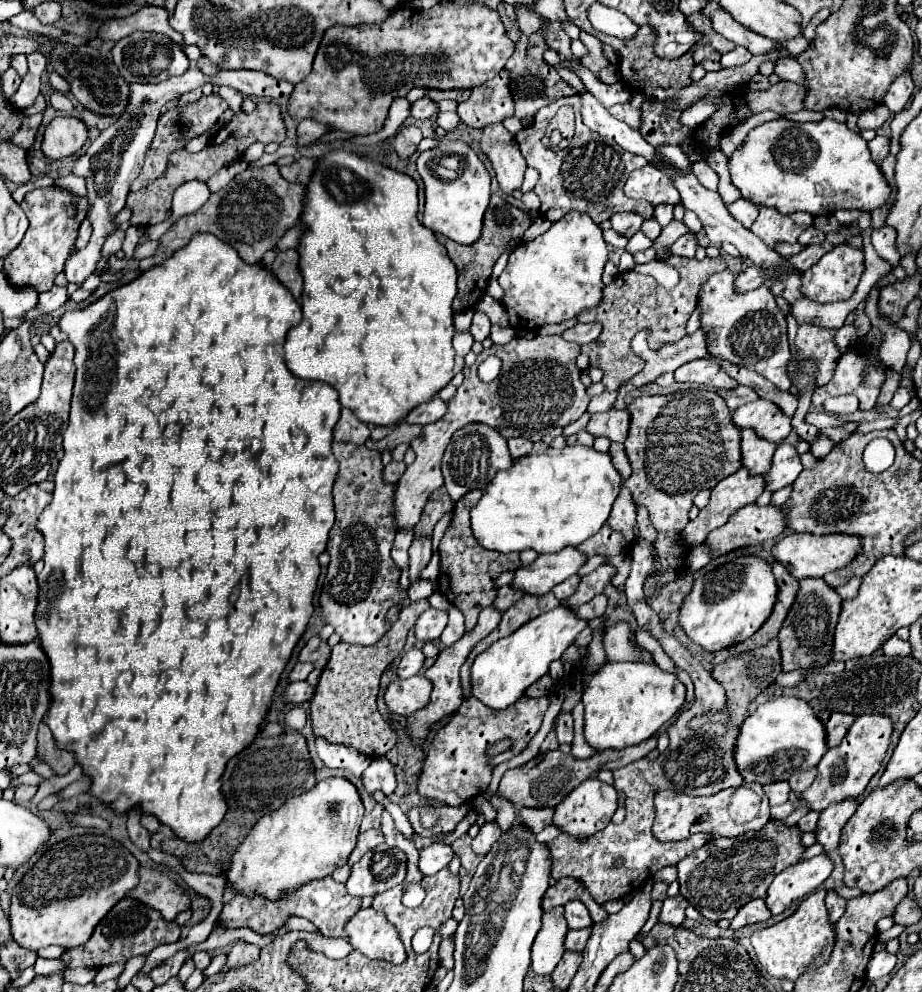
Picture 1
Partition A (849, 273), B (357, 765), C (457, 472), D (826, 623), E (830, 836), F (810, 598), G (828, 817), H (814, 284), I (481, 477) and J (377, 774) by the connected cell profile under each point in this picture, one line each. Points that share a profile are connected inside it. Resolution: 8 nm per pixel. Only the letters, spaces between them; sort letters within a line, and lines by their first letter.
A H
B
C I
D F
E G
J

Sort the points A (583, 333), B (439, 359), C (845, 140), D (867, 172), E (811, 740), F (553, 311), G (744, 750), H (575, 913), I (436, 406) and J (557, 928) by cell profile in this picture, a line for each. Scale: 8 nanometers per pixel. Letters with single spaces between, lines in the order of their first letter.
A
B
C D
E G
F
H
I
J

